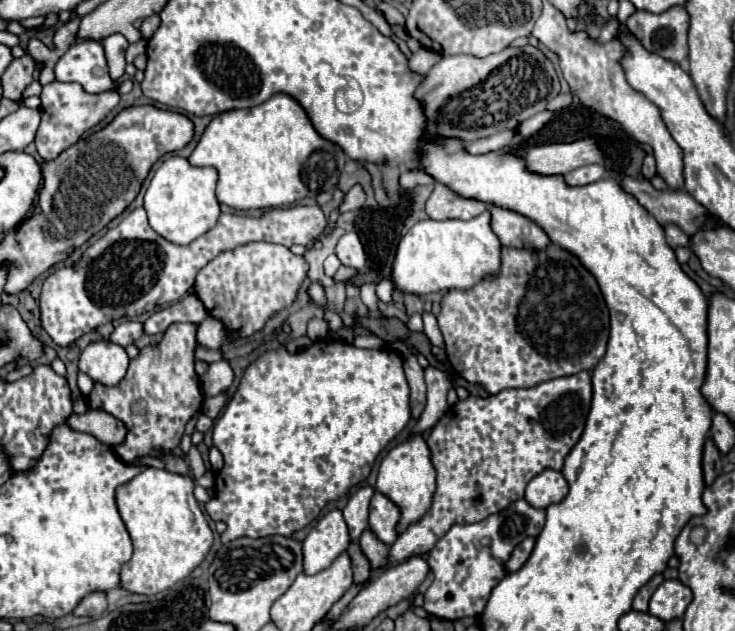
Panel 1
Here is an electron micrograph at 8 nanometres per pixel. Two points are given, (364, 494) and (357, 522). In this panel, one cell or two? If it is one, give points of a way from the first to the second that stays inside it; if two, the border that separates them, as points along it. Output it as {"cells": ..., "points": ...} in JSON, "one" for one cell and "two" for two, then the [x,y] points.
{"cells":"one","points":[[361,514]]}

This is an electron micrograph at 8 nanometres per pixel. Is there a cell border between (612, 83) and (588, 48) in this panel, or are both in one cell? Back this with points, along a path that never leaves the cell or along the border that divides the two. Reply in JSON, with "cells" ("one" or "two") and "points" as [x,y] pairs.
{"cells":"one","points":[[599,70]]}

